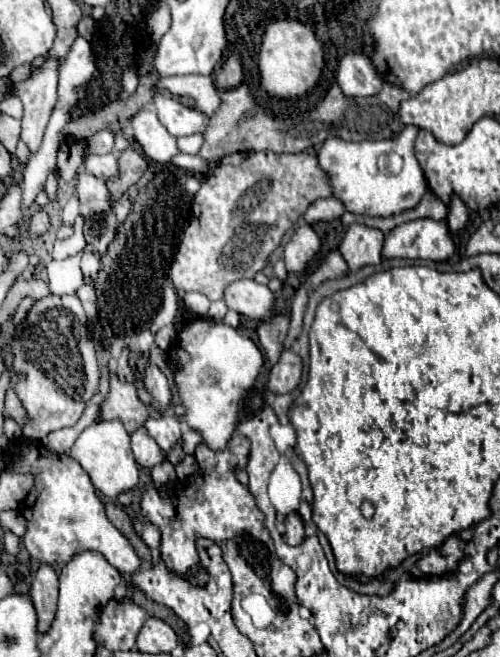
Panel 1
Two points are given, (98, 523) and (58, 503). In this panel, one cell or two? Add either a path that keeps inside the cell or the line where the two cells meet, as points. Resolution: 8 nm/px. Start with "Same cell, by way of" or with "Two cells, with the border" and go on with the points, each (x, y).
Same cell, by way of (77, 514)

